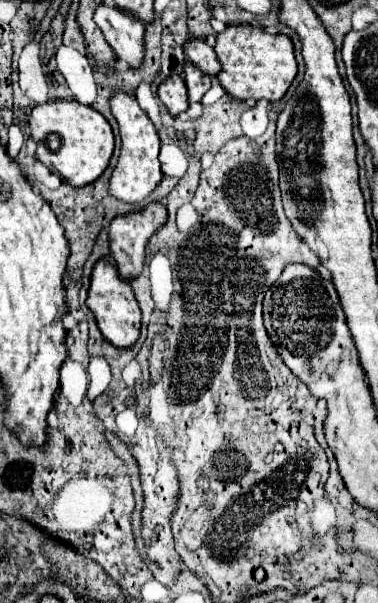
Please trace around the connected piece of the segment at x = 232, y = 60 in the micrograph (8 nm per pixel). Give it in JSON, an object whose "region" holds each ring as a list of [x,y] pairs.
{"region":[[[236,24],[216,36],[216,56],[222,64],[218,80],[236,100],[280,100],[298,74],[292,40],[284,34],[268,34],[260,26]]]}

